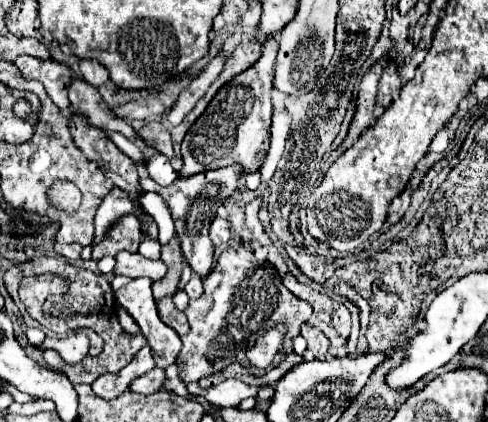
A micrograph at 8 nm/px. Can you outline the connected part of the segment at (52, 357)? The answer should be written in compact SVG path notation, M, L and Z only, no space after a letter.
M99 313L97 315L97 329L95 333L103 339L105 347L103 351L99 353L99 357L91 357L87 355L77 367L71 367L67 365L57 351L51 351L51 349L45 349L43 351L43 357L47 361L47 365L53 369L53 371L59 371L59 373L65 373L65 375L103 375L105 371L109 373L117 373L121 371L133 357L135 353L145 345L145 337L143 335L129 335L123 331L123 327L119 325L117 321L117 315L103 315Z

